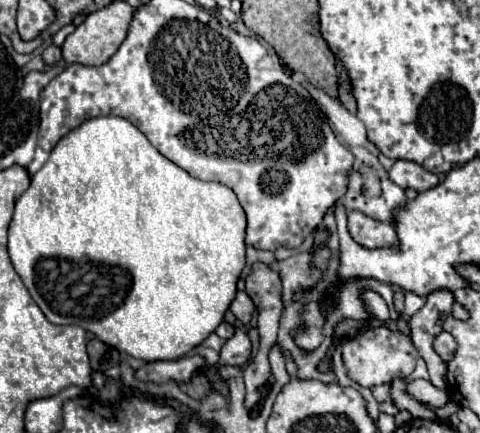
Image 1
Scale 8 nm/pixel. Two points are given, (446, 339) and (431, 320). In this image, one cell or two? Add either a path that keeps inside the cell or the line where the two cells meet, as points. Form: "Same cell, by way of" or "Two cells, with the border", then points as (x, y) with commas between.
Two cells, with the border (443, 330), (436, 337), (433, 346), (436, 353), (442, 358), (442, 361), (445, 361), (447, 364)

